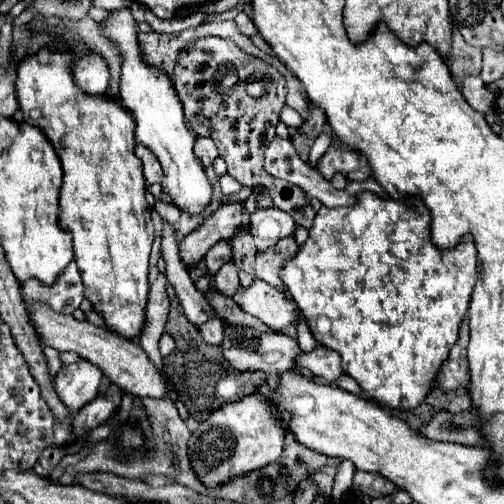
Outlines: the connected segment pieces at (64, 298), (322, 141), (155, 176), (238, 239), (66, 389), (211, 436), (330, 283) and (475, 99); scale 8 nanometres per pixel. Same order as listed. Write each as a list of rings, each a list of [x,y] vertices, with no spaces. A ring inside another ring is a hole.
[[[76,262],[68,264],[68,268],[58,276],[54,286],[44,286],[38,280],[26,280],[22,292],[26,304],[40,300],[62,314],[72,314],[84,300],[84,284]]]
[[[322,132],[322,136],[318,136],[318,140],[314,140],[314,144],[312,144],[312,150],[310,150],[310,164],[312,166],[316,166],[316,162],[318,162],[318,158],[330,148],[330,144],[334,142],[334,134],[332,132]]]
[[[138,144],[138,146],[136,146],[136,156],[142,158],[146,182],[148,182],[148,184],[162,182],[162,166],[158,164],[158,158],[154,156],[154,152],[150,152],[150,148],[146,148],[144,144]]]
[[[250,232],[236,234],[232,238],[232,244],[234,244],[232,260],[238,266],[240,282],[242,282],[242,286],[248,286],[248,284],[252,284],[252,278],[254,278],[254,260],[256,260],[256,252],[258,252],[254,246],[252,234]]]
[[[78,360],[60,368],[54,386],[66,408],[70,408],[70,412],[78,412],[86,404],[90,404],[94,396],[98,396],[100,380],[102,372],[94,364]]]
[[[250,394],[238,402],[224,404],[208,420],[200,422],[196,434],[188,440],[190,466],[206,488],[230,482],[234,476],[250,474],[280,458],[284,446],[284,428],[272,404],[260,394]]]
[[[362,192],[354,206],[322,206],[310,238],[280,272],[316,342],[340,354],[344,374],[352,376],[368,398],[400,412],[420,406],[432,392],[438,368],[458,340],[458,328],[466,318],[478,276],[474,240],[466,236],[454,250],[438,250],[430,240],[430,214],[426,206],[420,200],[414,200],[414,204],[416,208]]]
[[[479,76],[468,77],[464,80],[462,90],[464,98],[476,111],[486,114],[494,110],[494,95],[485,88]]]

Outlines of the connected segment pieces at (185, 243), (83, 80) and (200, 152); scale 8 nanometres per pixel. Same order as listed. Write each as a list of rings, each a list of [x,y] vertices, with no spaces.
[[[228,202],[208,216],[194,232],[190,232],[180,244],[180,260],[186,268],[194,268],[206,252],[220,240],[230,240],[242,220],[242,202]]]
[[[90,54],[86,58],[78,58],[74,66],[74,82],[86,94],[102,94],[108,88],[108,64],[100,54]]]
[[[198,138],[196,146],[194,146],[194,154],[198,156],[198,160],[202,164],[210,166],[216,160],[216,156],[218,156],[218,148],[216,148],[216,144],[210,138]]]

